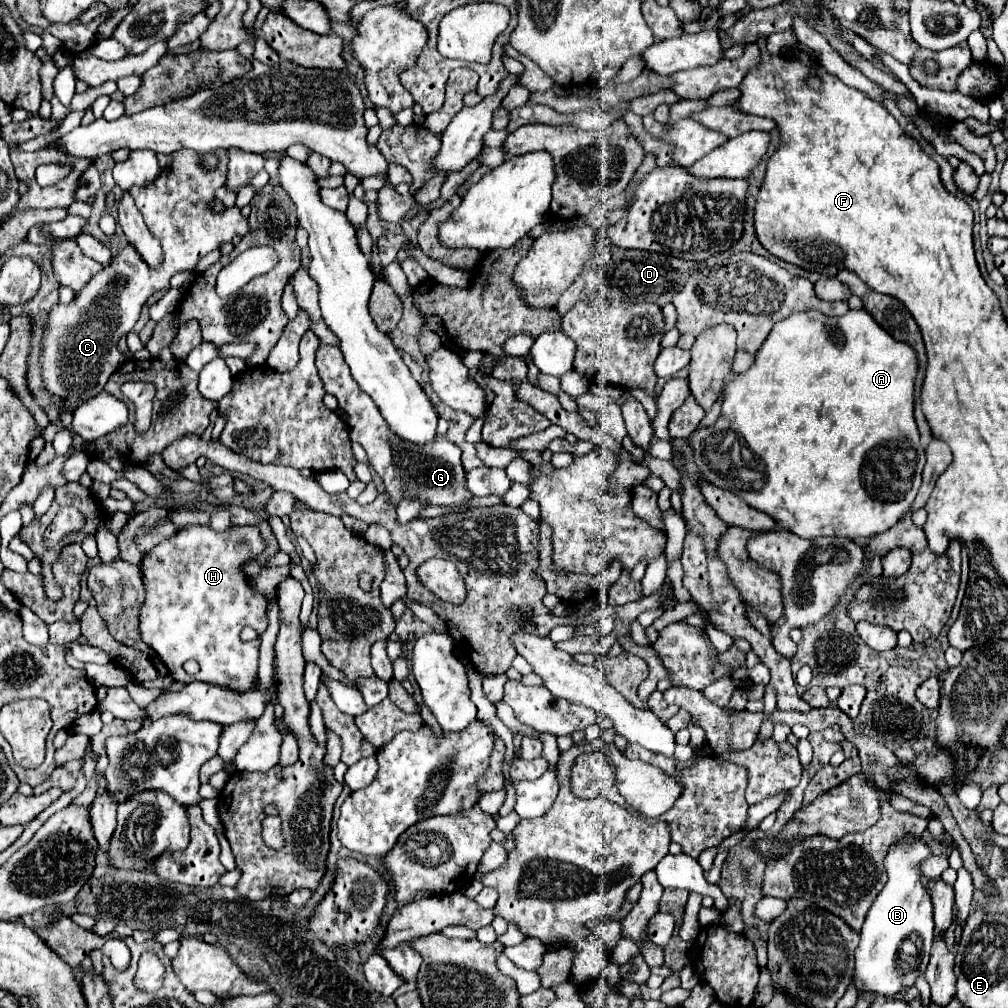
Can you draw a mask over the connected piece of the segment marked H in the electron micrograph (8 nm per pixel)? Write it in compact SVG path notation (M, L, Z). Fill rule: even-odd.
M186 526L176 532L172 538L160 542L142 562L146 602L140 616L140 634L142 640L160 656L166 664L170 676L178 682L208 682L232 692L248 692L256 684L258 676L258 656L260 656L260 638L252 642L242 642L240 632L246 626L252 626L262 634L268 626L266 620L266 598L250 588L240 566L256 558L264 550L264 540L258 534L258 528L242 526L226 532L214 532L210 526ZM186 660L196 660L200 672L188 676L182 668Z

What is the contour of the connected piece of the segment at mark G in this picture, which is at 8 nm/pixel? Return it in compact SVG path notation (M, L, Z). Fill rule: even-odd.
M320 342L316 350L316 368L324 382L326 392L336 396L340 408L348 412L348 426L352 426L350 436L354 442L358 442L366 450L370 466L384 480L386 496L394 506L398 506L402 500L418 500L426 506L470 508L472 494L466 488L466 472L460 460L462 450L456 444L448 440L438 440L432 444L416 446L396 436L388 428L388 422L382 418L374 400L366 392L360 390L356 380L352 380L350 368L344 362L338 346Z

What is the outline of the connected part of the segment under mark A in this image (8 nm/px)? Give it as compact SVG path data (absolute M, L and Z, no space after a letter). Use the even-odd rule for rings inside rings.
M850 310L844 316L830 318L820 312L798 312L788 316L786 320L776 322L764 344L754 356L752 366L738 374L732 382L724 386L724 400L722 400L722 414L720 418L706 428L692 432L686 440L694 450L694 464L698 466L698 474L702 480L730 490L738 498L742 498L752 508L766 512L774 520L778 520L786 530L802 536L802 538L818 538L818 536L836 536L836 538L870 538L874 534L882 534L892 528L898 518L908 510L914 502L916 492L922 482L922 470L926 464L924 448L920 446L920 436L914 420L914 376L916 376L916 354L908 344L900 344L892 340L864 310ZM782 512L788 512L794 522L784 522Z

